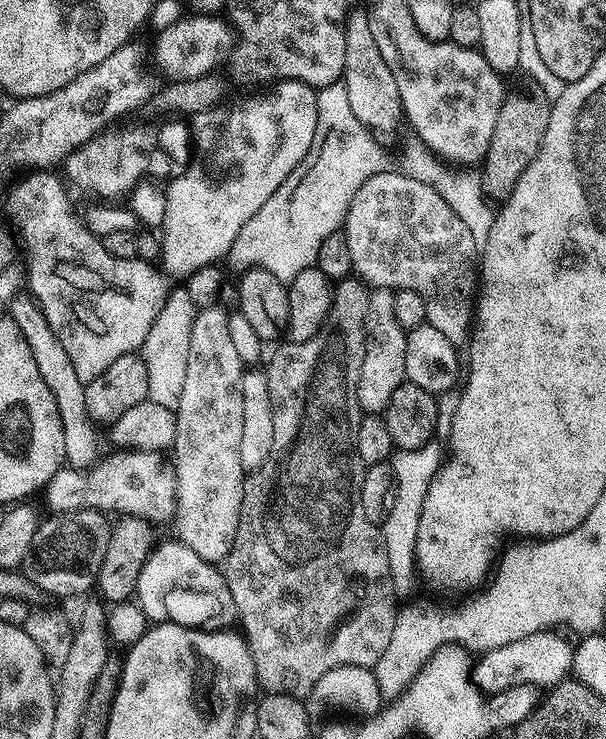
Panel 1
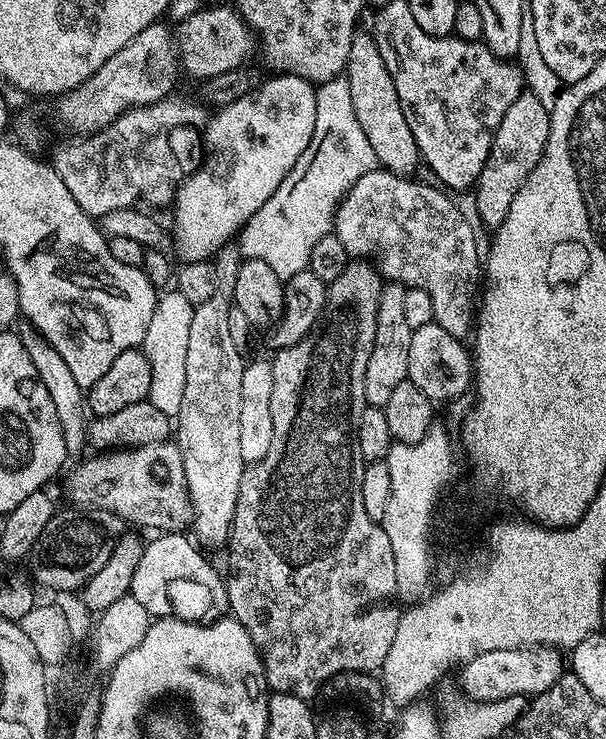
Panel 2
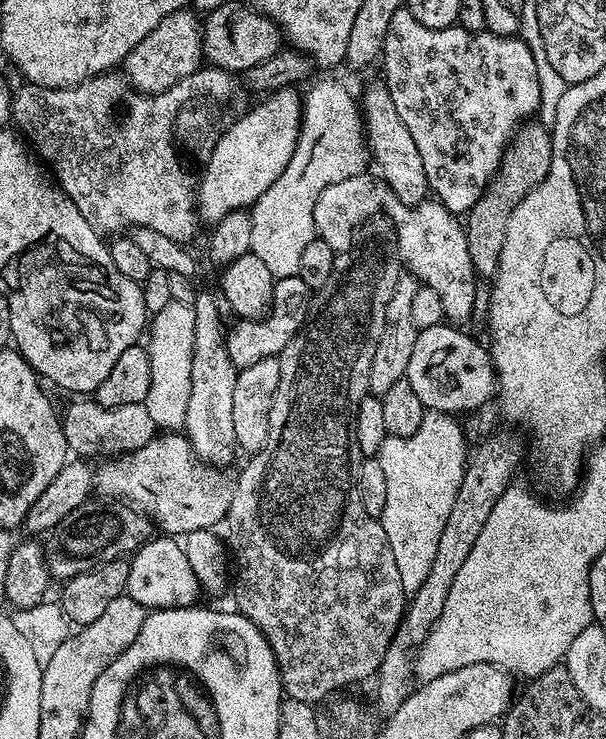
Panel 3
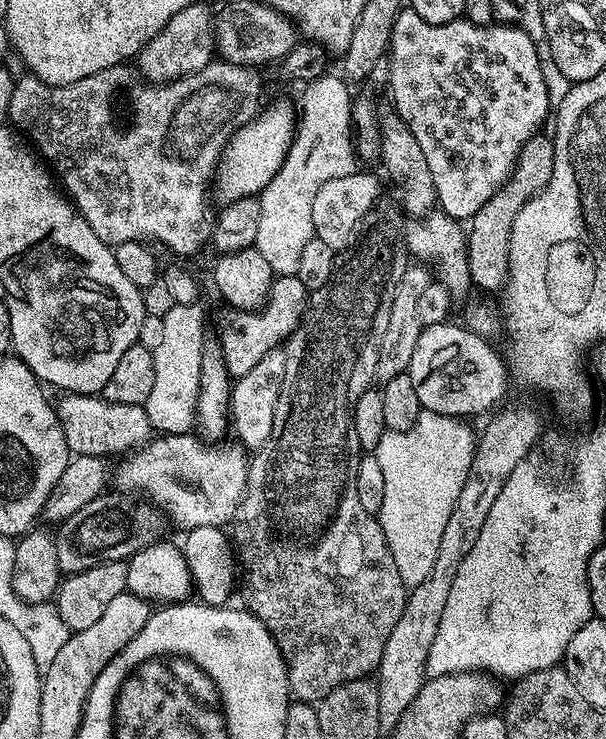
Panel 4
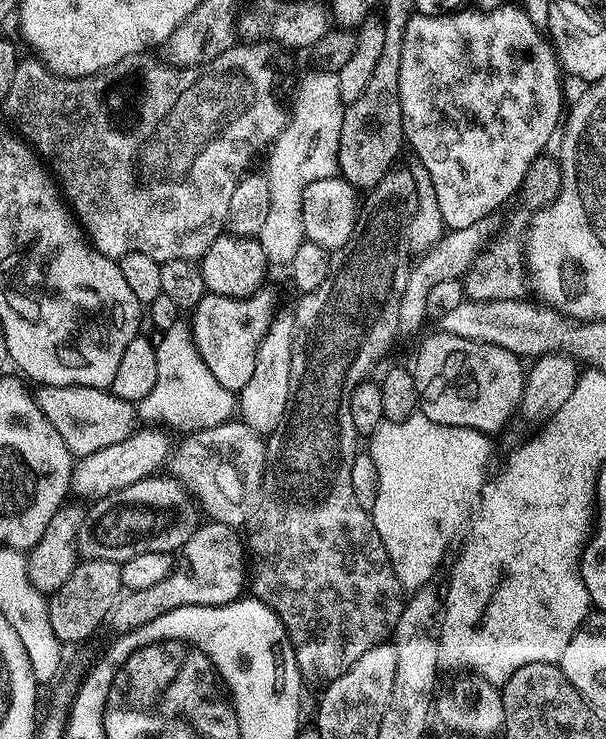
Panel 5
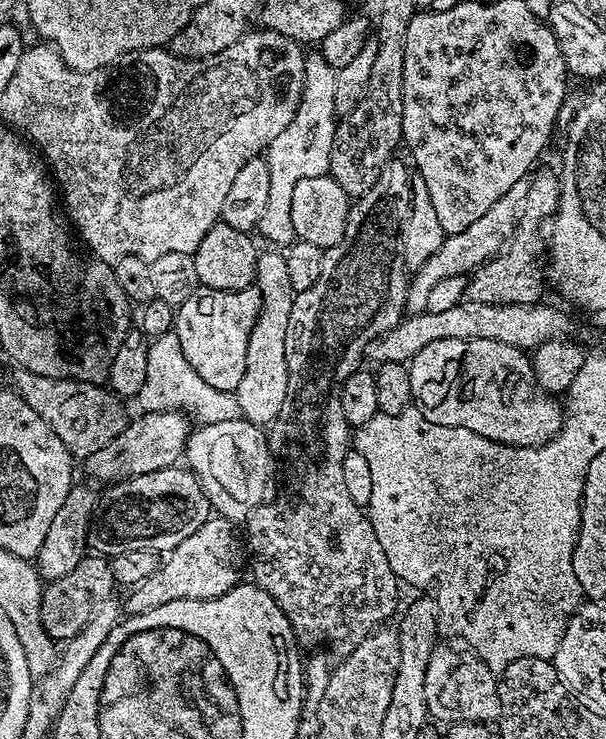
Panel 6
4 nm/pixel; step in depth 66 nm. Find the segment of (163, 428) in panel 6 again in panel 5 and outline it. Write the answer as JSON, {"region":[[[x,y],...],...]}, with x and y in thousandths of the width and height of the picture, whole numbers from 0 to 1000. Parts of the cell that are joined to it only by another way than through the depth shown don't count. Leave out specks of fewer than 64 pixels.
{"region":[[[238,576],[188,604],[175,604],[168,609],[155,609],[155,614],[130,618],[119,629],[117,670],[134,671],[144,679],[157,679],[221,652],[246,648],[256,640],[251,637],[269,622],[272,627],[281,614],[281,601],[277,606],[277,595],[269,587],[272,589],[269,583],[256,578]]]}

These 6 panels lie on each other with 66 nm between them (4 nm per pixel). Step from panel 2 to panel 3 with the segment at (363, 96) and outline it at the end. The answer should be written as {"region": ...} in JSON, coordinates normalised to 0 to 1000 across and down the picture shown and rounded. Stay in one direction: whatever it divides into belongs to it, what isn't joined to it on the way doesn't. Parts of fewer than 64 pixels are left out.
{"region":[[[639,112],[614,114],[597,130],[597,166],[604,177],[604,198],[611,204],[611,211],[620,215],[625,237],[640,248],[640,253],[667,276],[688,277],[708,269],[710,256],[706,253],[706,237],[696,225],[696,208],[690,208],[690,196],[683,192],[683,185],[677,176],[670,176],[670,165],[663,165],[663,158],[657,156],[657,149],[650,149],[650,133],[644,133],[644,122]]]}

